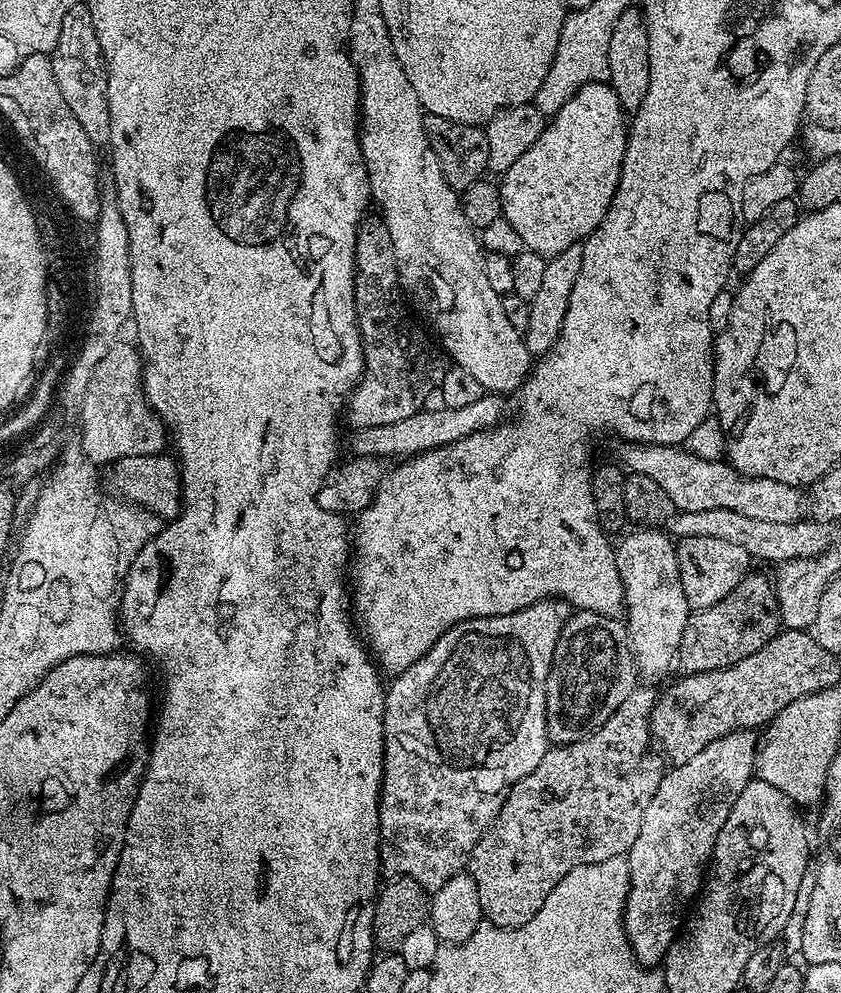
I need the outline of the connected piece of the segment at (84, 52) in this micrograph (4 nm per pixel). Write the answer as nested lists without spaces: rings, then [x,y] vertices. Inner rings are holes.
[[[76,3],[70,14],[62,18],[62,34],[58,34],[58,42],[50,55],[58,90],[62,90],[62,98],[66,98],[66,106],[70,106],[70,114],[78,118],[82,130],[86,130],[86,138],[90,138],[94,146],[107,145],[110,138],[108,71],[104,65],[98,34],[94,34],[94,18],[90,18],[87,3]]]

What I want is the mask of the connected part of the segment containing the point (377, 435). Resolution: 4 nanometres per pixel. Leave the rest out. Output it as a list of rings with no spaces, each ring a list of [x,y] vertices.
[[[486,394],[473,402],[471,406],[458,406],[444,410],[428,410],[410,414],[410,418],[401,418],[398,422],[390,422],[386,426],[366,426],[355,429],[356,437],[352,440],[352,448],[357,457],[400,456],[396,458],[411,458],[431,448],[444,448],[448,444],[458,442],[475,432],[487,432],[505,419],[505,397],[500,394]]]

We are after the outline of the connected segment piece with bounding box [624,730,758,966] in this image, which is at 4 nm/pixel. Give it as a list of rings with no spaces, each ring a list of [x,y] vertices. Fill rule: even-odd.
[[[737,730],[710,742],[706,750],[694,754],[690,762],[669,767],[662,782],[646,806],[646,818],[642,818],[642,830],[634,838],[634,846],[628,851],[627,862],[630,870],[628,897],[624,903],[624,937],[632,947],[632,954],[639,964],[645,966],[663,965],[664,956],[682,928],[680,907],[689,900],[697,899],[702,888],[702,877],[712,858],[714,842],[718,842],[718,830],[722,822],[730,818],[738,794],[754,779],[758,768],[758,736],[752,730]]]

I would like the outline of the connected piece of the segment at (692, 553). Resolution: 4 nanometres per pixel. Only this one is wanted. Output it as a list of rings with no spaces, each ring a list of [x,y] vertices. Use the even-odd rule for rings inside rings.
[[[686,538],[676,544],[678,558],[678,574],[682,578],[682,594],[686,594],[689,609],[699,610],[714,606],[714,602],[722,602],[742,578],[749,575],[754,561],[742,546],[725,542],[723,538]]]

